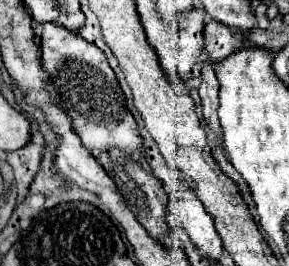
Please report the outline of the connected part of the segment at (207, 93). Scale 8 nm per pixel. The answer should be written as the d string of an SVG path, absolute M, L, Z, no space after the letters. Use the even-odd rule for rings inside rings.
M204 66L202 68L202 84L198 88L200 92L200 98L202 98L202 114L208 122L208 128L212 130L214 134L214 140L216 142L222 142L222 126L220 126L220 120L216 116L216 110L218 110L218 78L216 78L216 72L212 66Z

